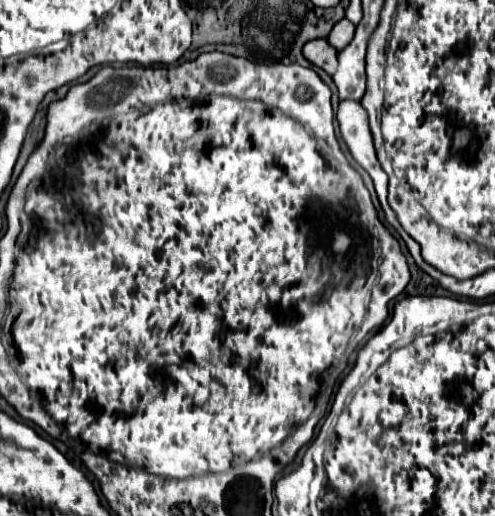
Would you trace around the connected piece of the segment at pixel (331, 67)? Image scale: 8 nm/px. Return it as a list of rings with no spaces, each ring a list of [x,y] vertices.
[[[312,39],[312,41],[308,41],[308,45],[304,45],[302,53],[304,53],[304,57],[312,65],[324,69],[328,75],[332,75],[336,71],[336,65],[338,65],[336,49],[330,47],[326,39]]]

